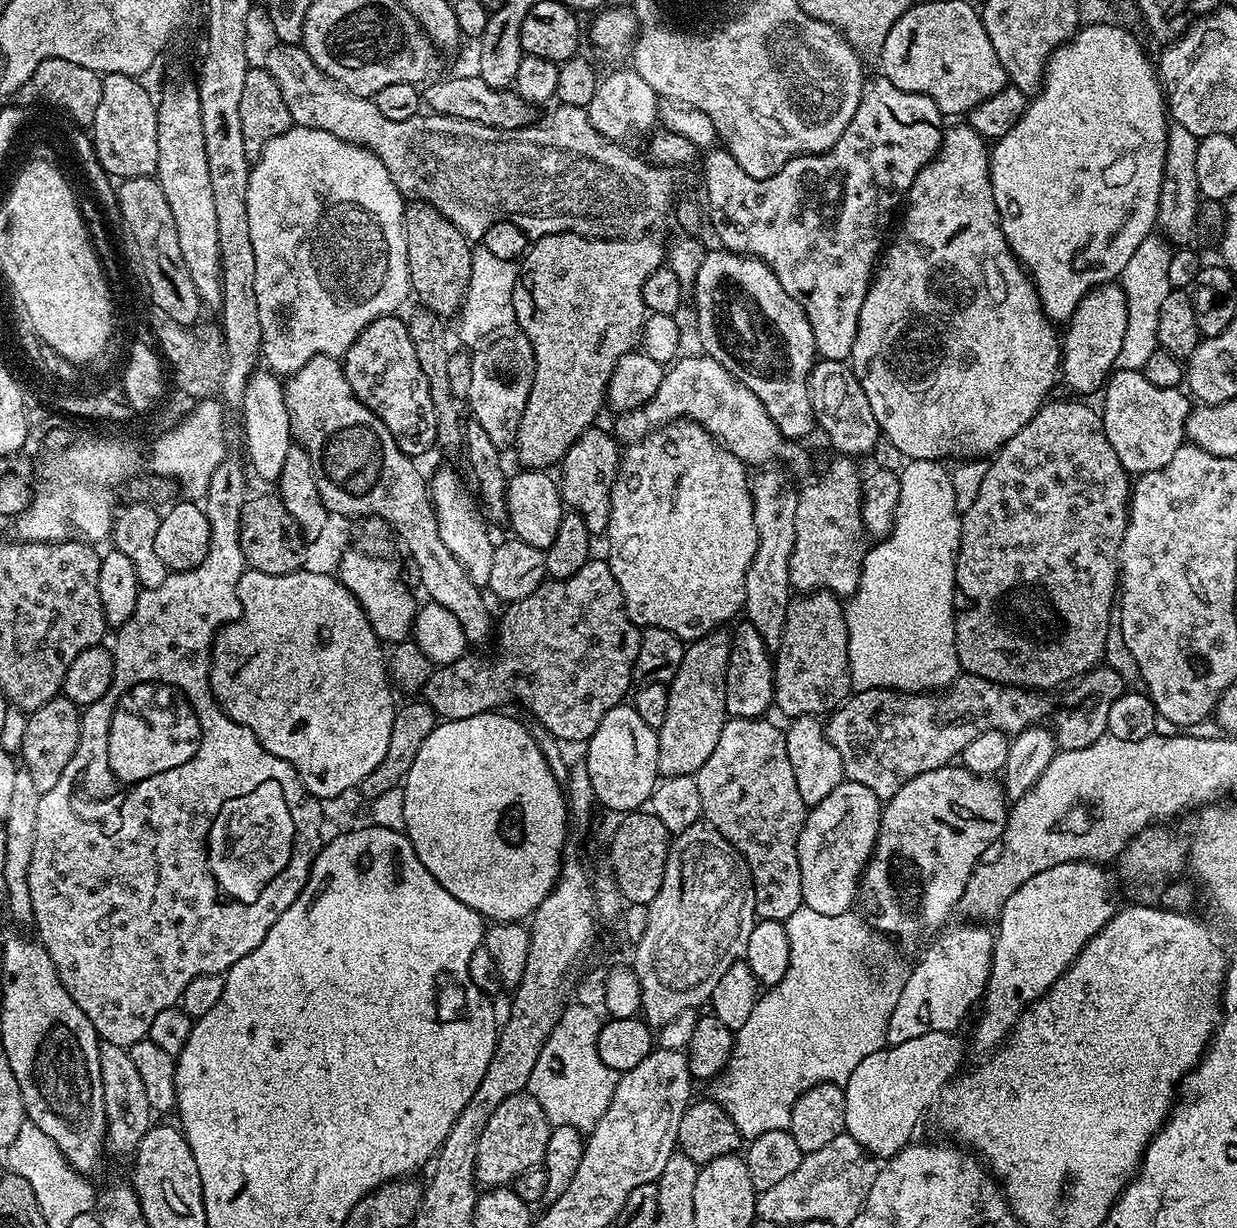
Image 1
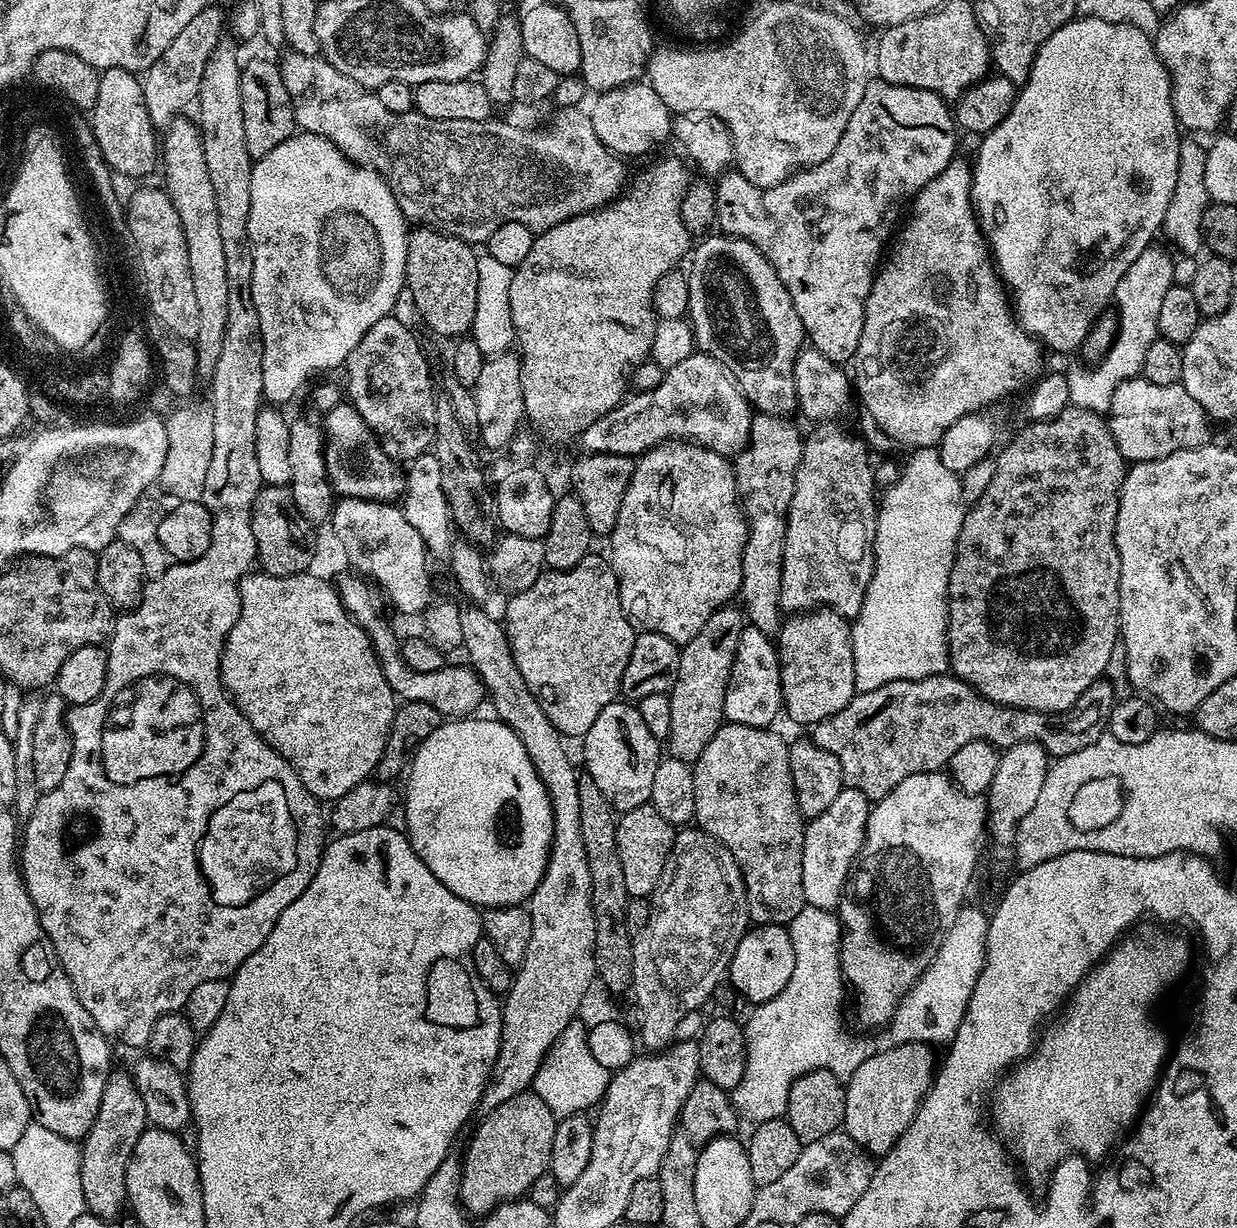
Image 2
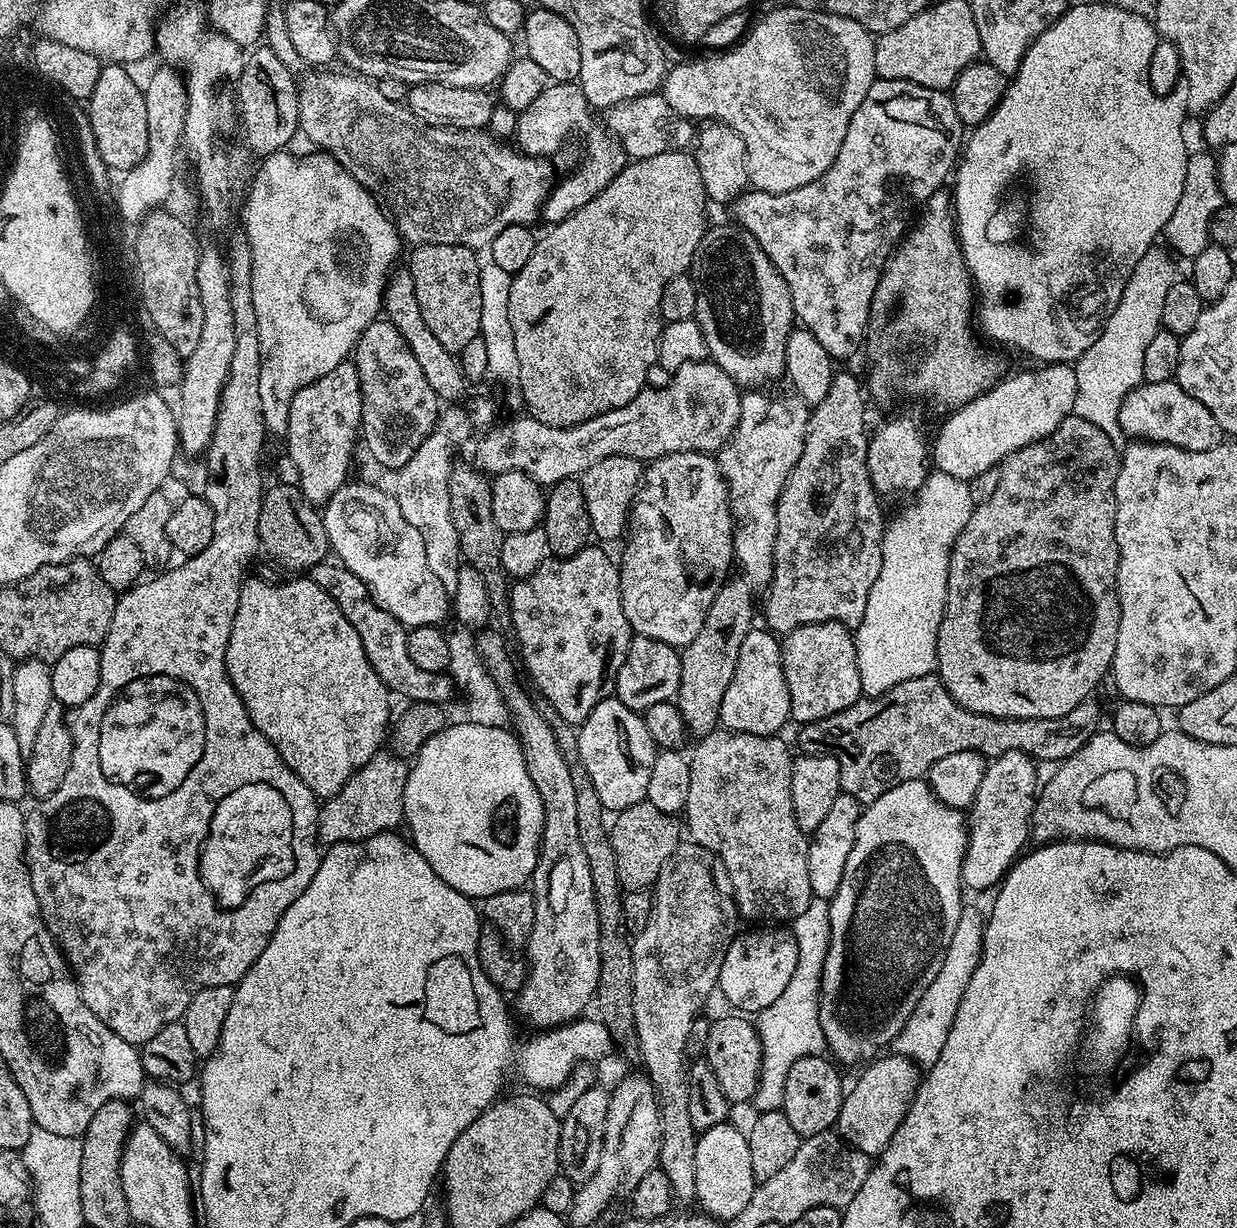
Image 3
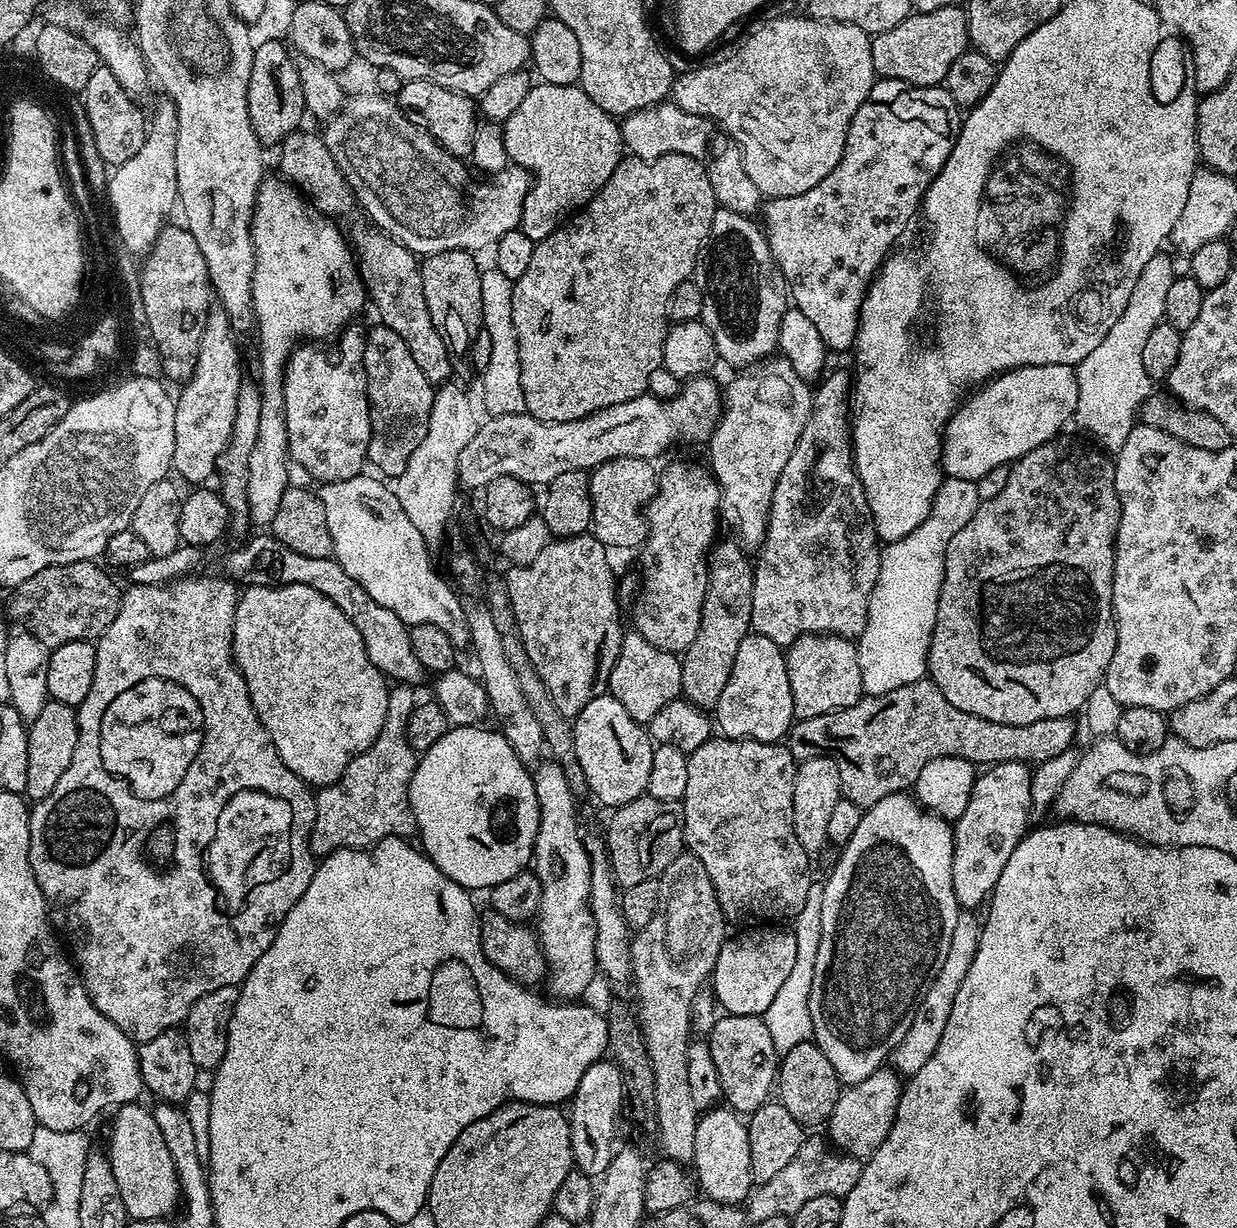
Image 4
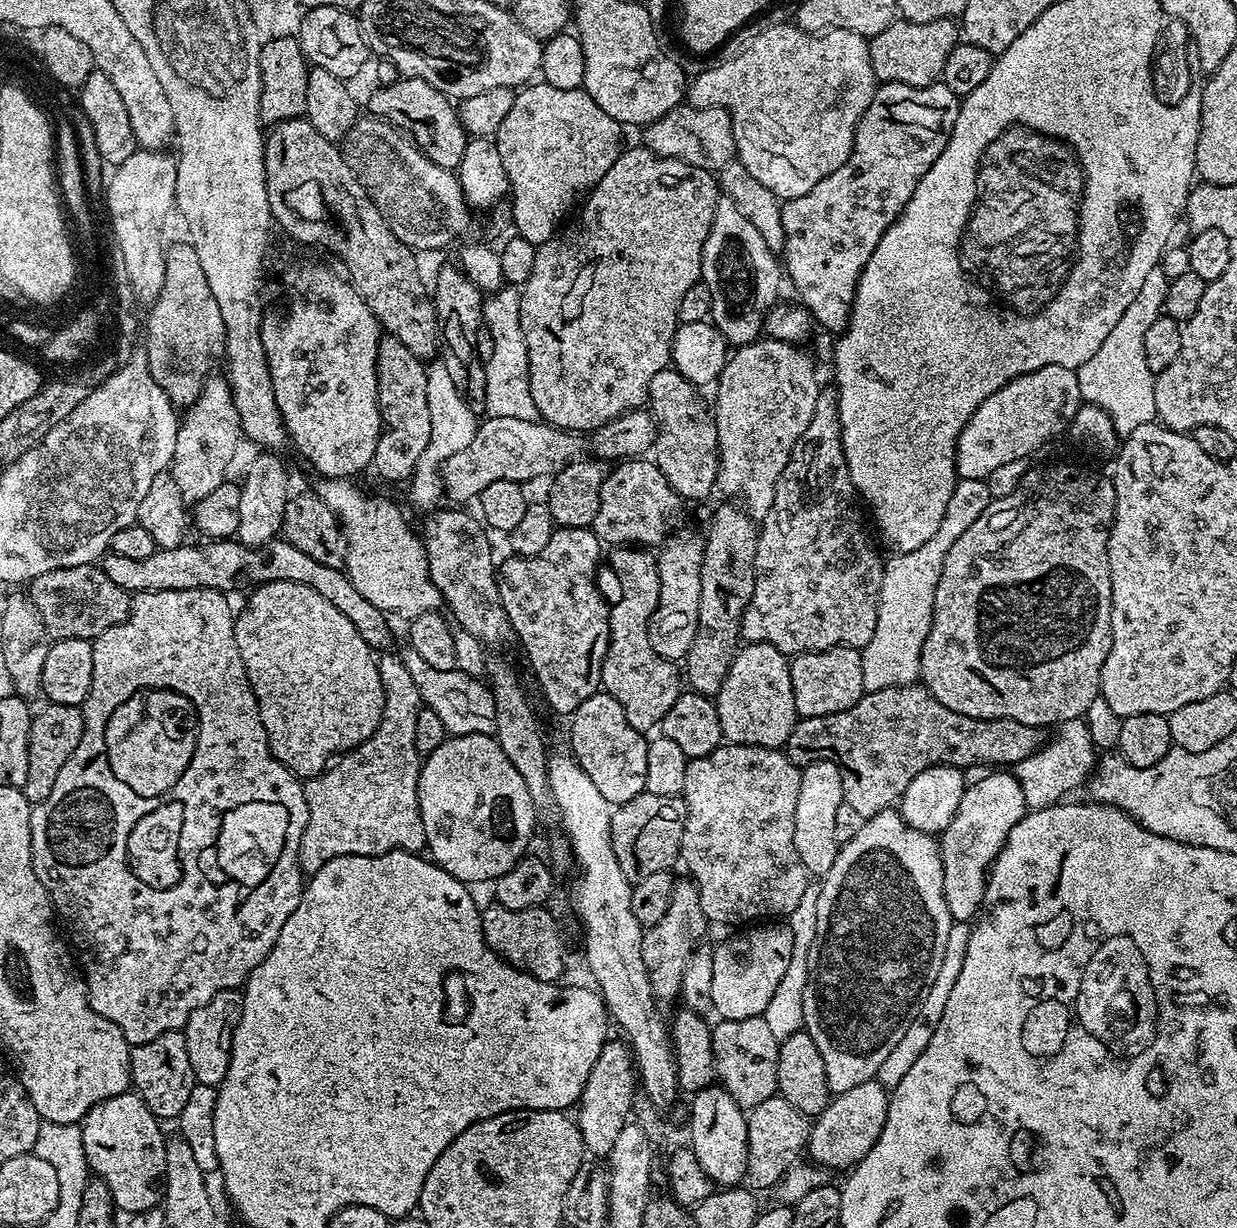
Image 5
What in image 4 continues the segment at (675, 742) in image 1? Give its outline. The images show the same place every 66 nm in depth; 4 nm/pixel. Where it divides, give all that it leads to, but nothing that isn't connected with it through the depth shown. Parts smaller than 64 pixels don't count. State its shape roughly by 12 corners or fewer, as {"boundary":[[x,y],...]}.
{"boundary":[[723,540],[710,553],[683,699],[722,698],[752,622],[753,561]]}

